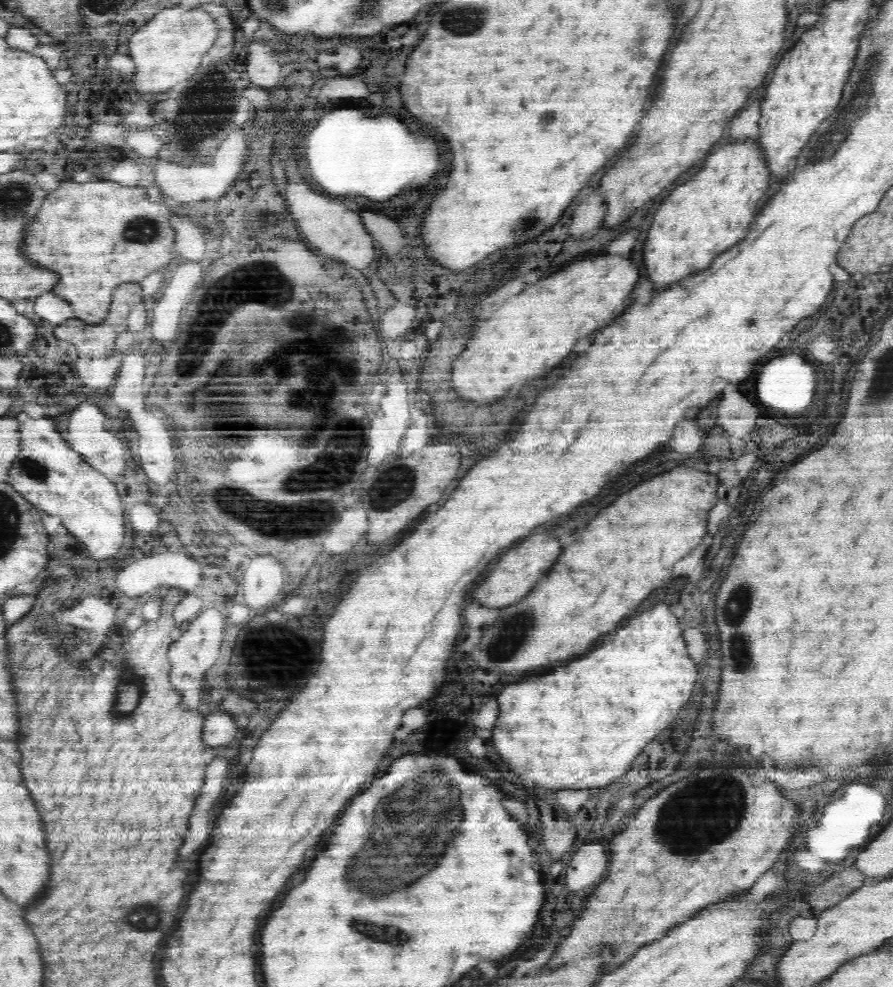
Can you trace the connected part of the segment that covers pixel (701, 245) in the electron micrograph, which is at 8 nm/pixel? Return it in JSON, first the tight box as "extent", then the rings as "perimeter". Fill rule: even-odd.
{"extent":[644,138,770,288],"perimeter":[[[746,138],[740,142],[728,142],[704,158],[702,168],[696,172],[692,180],[674,188],[660,202],[654,214],[652,228],[648,232],[646,246],[644,246],[646,274],[656,282],[656,288],[668,286],[666,282],[676,282],[680,278],[686,278],[688,274],[694,274],[696,270],[702,270],[704,266],[708,266],[708,262],[716,254],[720,254],[720,250],[726,250],[728,246],[744,238],[752,218],[758,212],[758,200],[766,194],[770,186],[770,170],[768,170],[766,156],[763,145],[756,142],[754,138]]]}

